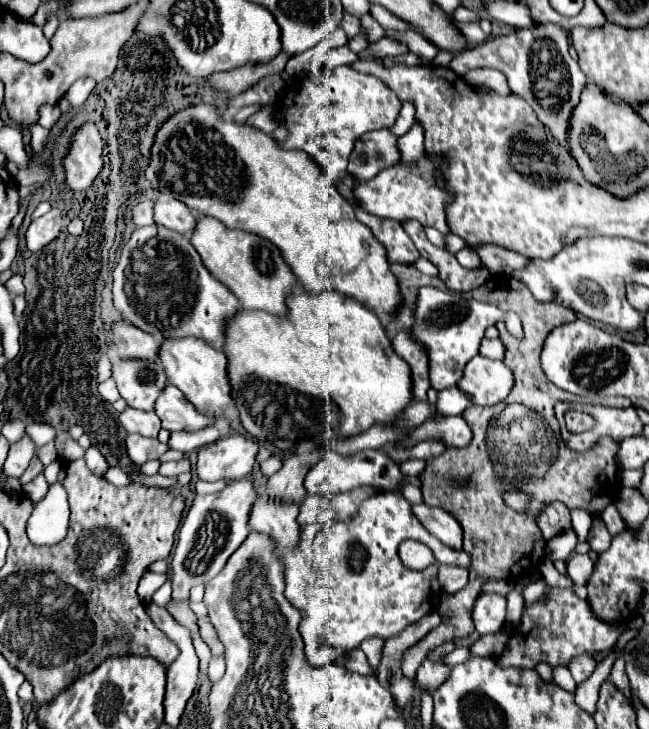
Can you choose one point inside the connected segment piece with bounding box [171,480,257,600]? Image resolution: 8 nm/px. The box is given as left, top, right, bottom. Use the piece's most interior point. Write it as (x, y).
(215, 526)

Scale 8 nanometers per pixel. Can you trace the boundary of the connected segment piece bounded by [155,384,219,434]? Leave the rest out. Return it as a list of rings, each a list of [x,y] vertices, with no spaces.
[[[167,386],[155,402],[155,412],[161,418],[161,426],[165,430],[179,432],[179,430],[199,430],[217,424],[219,418],[207,416],[199,412],[175,386]]]

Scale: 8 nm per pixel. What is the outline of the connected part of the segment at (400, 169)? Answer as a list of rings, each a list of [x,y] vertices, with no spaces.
[[[425,156],[419,164],[395,164],[391,168],[385,168],[373,180],[357,184],[353,194],[355,194],[357,204],[367,214],[389,218],[395,222],[417,220],[423,226],[433,226],[443,234],[449,232],[447,222],[445,222],[445,212],[443,212],[449,196],[443,190],[443,180],[437,170],[437,160],[431,156]]]

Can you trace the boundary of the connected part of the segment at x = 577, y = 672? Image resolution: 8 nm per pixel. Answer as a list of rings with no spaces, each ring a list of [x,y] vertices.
[[[587,654],[585,656],[577,656],[575,660],[569,662],[569,670],[571,670],[571,674],[573,674],[577,684],[585,682],[593,674],[595,666],[597,666],[597,662],[591,656],[587,656]]]

